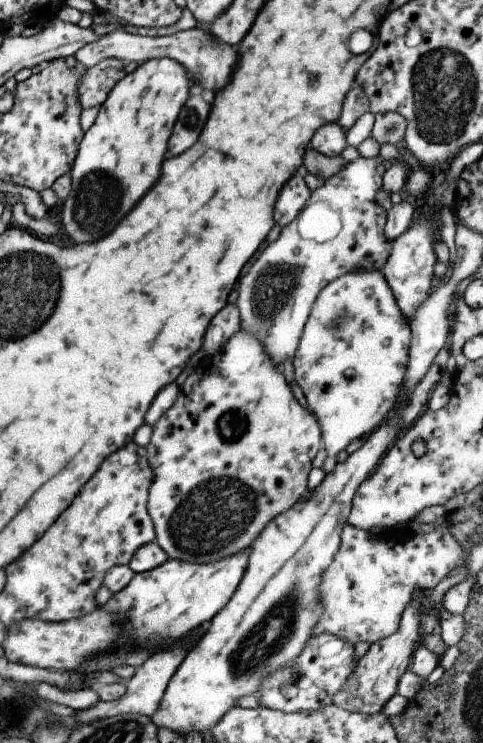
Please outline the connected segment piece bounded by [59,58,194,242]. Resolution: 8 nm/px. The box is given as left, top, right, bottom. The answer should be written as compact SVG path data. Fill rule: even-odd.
M159 58L132 65L127 75L112 88L108 98L99 106L95 122L84 133L70 170L70 194L59 204L62 216L60 228L74 242L94 242L106 236L106 232L110 232L110 228L114 228L114 224L118 224L118 220L122 220L122 216L126 216L126 212L130 212L130 208L154 186L160 176L164 154L168 150L172 126L176 124L182 106L193 93L191 80L180 62L171 58Z

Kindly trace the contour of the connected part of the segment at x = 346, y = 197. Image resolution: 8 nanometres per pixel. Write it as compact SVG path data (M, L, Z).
M381 157L362 158L347 162L346 166L332 178L328 178L311 192L310 200L300 211L300 214L288 226L281 228L278 239L268 244L260 256L250 264L248 272L240 278L238 285L238 310L240 310L240 329L254 334L262 346L266 348L272 362L282 368L287 360L294 360L296 350L300 346L302 331L310 310L318 298L318 294L336 278L355 272L372 272L384 268L390 252L392 240L386 240L384 227L387 212L376 201L376 194L382 188L382 178L387 164Z

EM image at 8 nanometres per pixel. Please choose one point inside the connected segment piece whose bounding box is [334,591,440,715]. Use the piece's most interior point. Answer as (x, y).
(375, 680)

